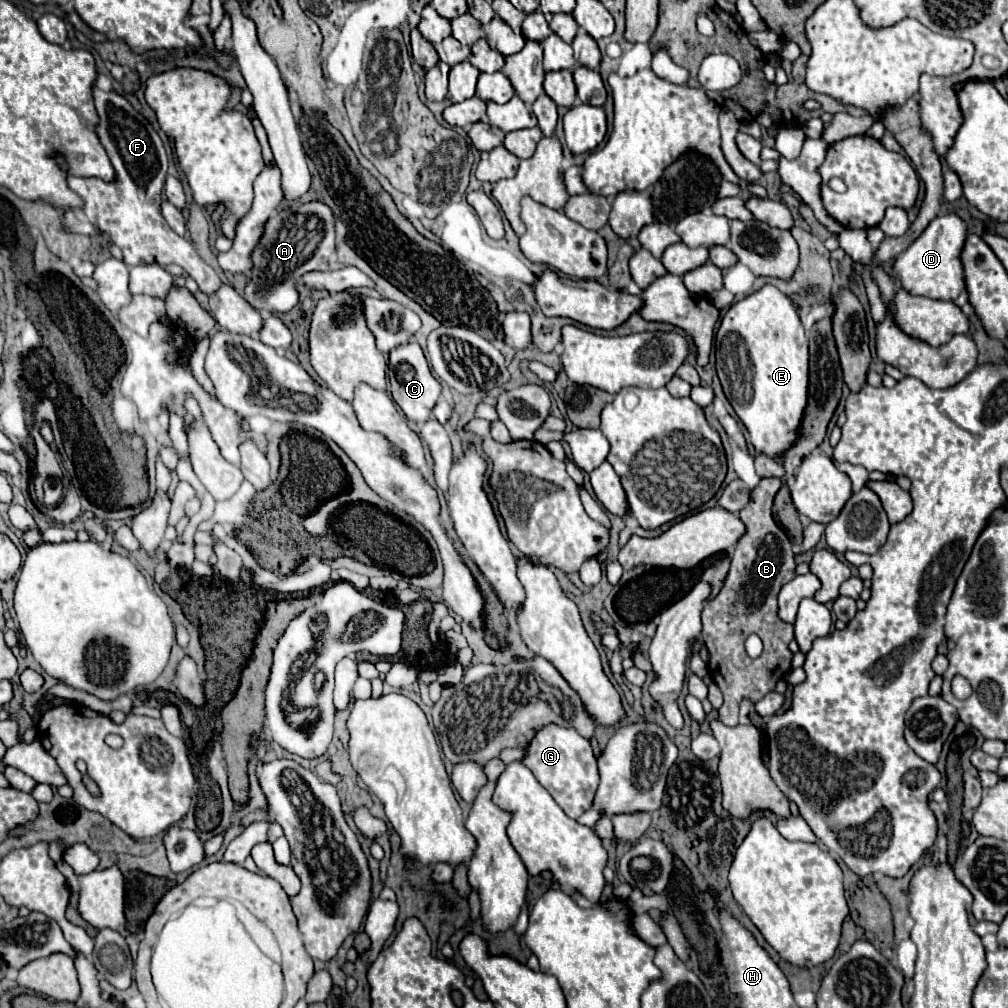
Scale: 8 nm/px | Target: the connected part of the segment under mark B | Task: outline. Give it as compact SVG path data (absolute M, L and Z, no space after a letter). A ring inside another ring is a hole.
M762 479L760 485L752 491L752 499L740 511L740 521L746 525L746 533L740 537L740 541L736 543L736 547L732 551L732 567L726 577L726 583L724 583L722 591L718 593L718 597L710 599L702 611L702 639L710 651L708 669L710 669L714 683L720 687L720 691L724 695L724 705L718 709L720 721L724 725L738 723L738 705L744 697L748 697L750 701L756 703L766 693L770 693L774 689L774 685L790 671L792 653L788 649L788 643L794 639L794 627L790 623L780 621L780 617L776 613L776 609L778 609L776 595L778 595L780 587L794 577L796 563L794 563L794 551L792 551L790 539L776 525L776 521L772 517L772 499L774 499L776 491L780 489L780 485L782 485L782 479ZM750 633L758 633L760 639L764 641L764 653L758 659L750 659L744 649L744 641Z

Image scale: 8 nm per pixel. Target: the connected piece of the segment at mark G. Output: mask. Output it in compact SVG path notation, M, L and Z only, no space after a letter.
M556 723L536 729L536 735L526 745L526 755L520 759L538 777L538 783L552 795L570 819L578 819L592 807L594 793L598 789L598 765L592 753L592 745L574 727L562 727Z

